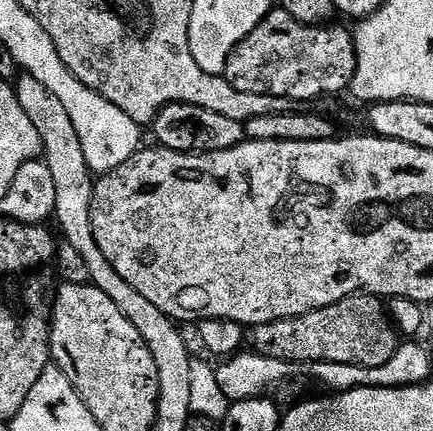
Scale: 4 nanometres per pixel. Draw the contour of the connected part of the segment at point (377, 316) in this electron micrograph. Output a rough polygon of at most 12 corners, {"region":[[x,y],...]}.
{"region":[[359,293],[253,328],[258,354],[291,365],[375,367],[400,336]]}

